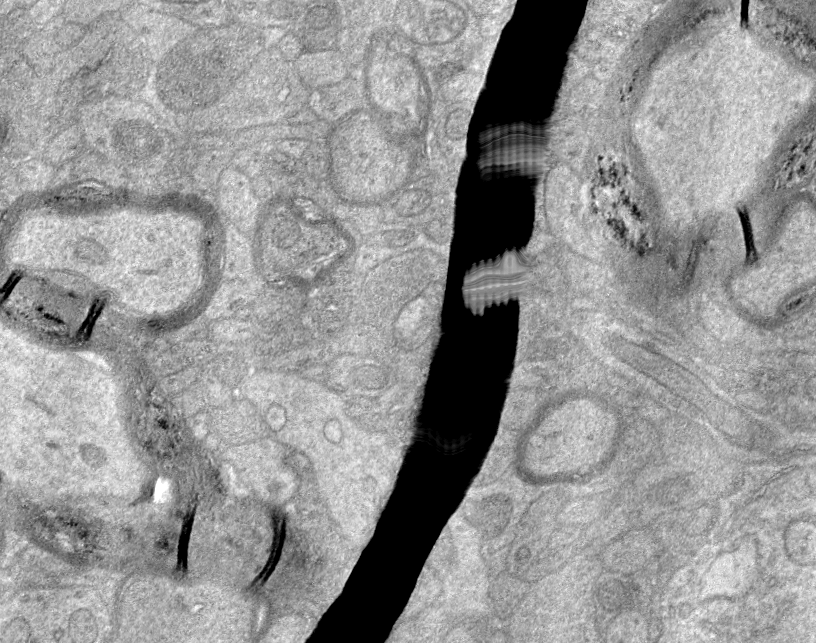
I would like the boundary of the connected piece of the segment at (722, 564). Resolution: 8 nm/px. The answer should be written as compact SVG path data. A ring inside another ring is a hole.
M748 536L736 550L723 552L715 559L703 578L699 600L743 597L758 577L757 543L754 536Z

